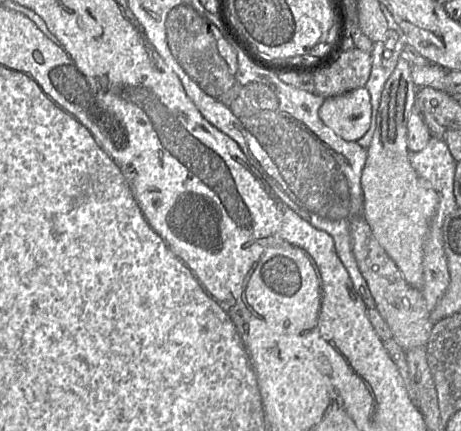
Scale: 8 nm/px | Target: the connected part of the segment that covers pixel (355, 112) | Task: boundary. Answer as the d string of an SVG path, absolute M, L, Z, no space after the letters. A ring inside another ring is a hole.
M365 87L328 97L319 109L322 122L348 142L362 138L371 125L371 96Z

